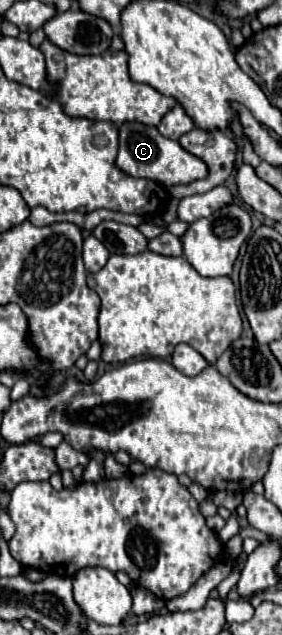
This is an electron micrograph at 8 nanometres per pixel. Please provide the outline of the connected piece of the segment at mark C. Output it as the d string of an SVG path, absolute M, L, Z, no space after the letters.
M126 122L120 126L120 150L116 166L132 178L150 178L164 186L190 184L208 176L208 166L198 156L186 152L176 140L164 138L154 126L144 126L140 122Z

